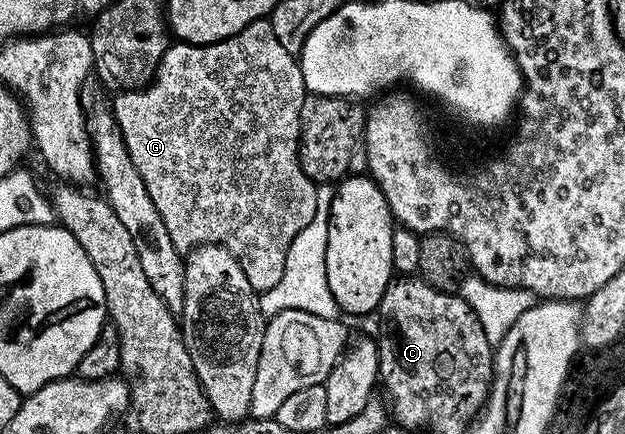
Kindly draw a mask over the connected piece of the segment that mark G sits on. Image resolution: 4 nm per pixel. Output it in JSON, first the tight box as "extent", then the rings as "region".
{"extent":[110,19,318,294],"region":[[[262,19],[255,20],[238,34],[213,44],[169,43],[160,65],[156,67],[151,84],[113,95],[110,101],[118,130],[130,154],[130,162],[134,162],[138,174],[142,174],[142,182],[146,182],[146,190],[150,193],[158,214],[162,214],[162,222],[166,222],[166,230],[177,250],[181,254],[187,254],[203,244],[222,245],[230,250],[230,254],[234,254],[234,258],[242,266],[242,274],[246,274],[250,286],[258,294],[270,290],[270,286],[278,286],[278,281],[282,279],[282,270],[286,270],[286,254],[290,250],[290,242],[294,242],[294,238],[298,238],[298,230],[303,230],[310,218],[314,218],[314,210],[318,206],[317,185],[310,178],[306,178],[300,165],[300,111],[305,95],[299,59],[282,47],[282,42],[274,38],[271,23]]]}

